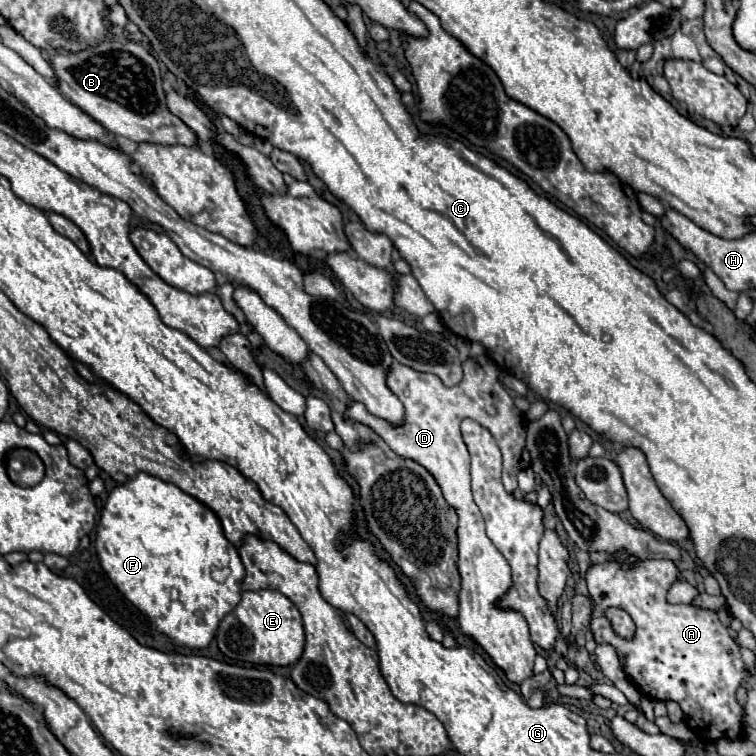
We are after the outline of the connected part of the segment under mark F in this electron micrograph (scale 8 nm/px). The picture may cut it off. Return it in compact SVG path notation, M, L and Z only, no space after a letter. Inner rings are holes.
M139 472L133 480L117 486L111 492L97 524L95 550L103 570L119 588L119 592L143 614L147 614L155 622L159 632L181 646L209 646L223 616L229 614L241 600L241 580L245 576L245 568L241 564L237 548L225 538L217 514L197 498L185 494L175 484L163 482L147 472ZM211 566L227 566L231 574L225 582L215 582L209 572Z

